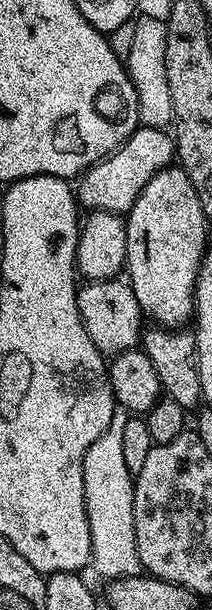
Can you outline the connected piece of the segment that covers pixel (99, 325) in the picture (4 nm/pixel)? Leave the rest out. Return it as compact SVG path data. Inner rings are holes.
M127 280L88 281L81 284L76 294L76 302L82 323L100 353L125 353L141 344L142 334L146 329L146 318L140 310L138 299L134 299L134 291Z

